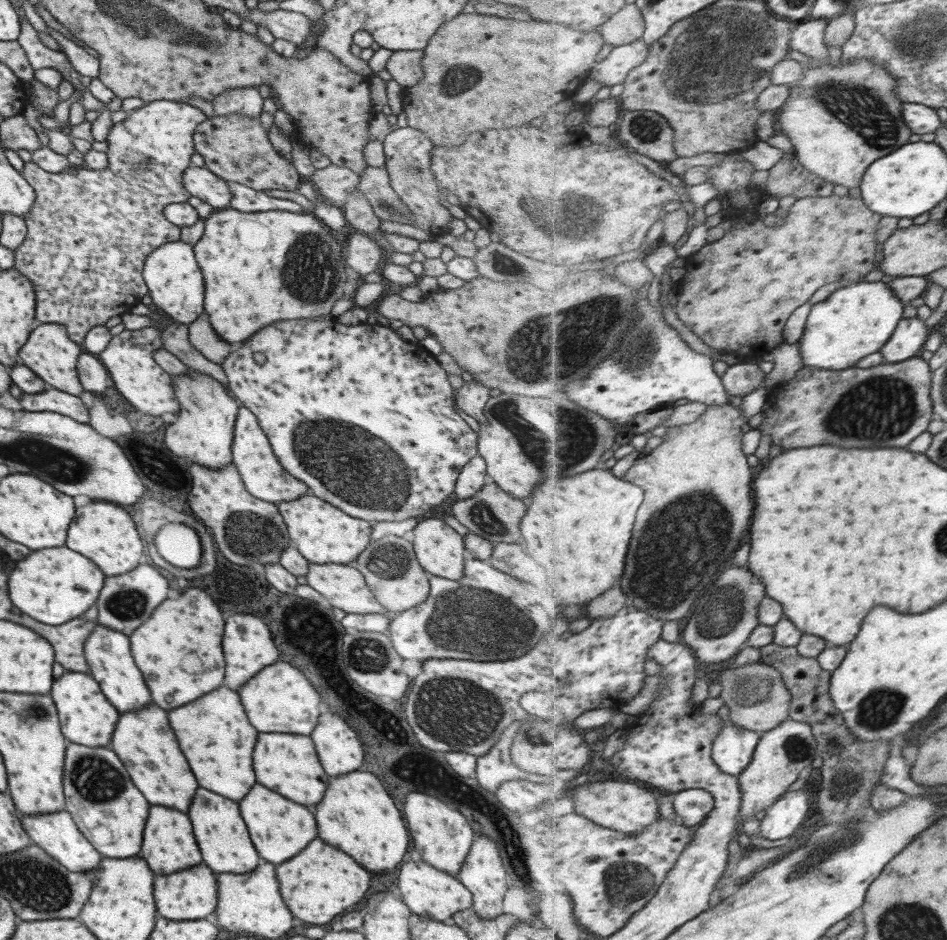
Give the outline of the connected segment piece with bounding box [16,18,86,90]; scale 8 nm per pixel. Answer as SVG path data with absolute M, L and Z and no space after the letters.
M26 18L20 24L20 33L16 41L21 45L33 69L54 68L60 72L61 79L70 82L75 89L86 90L79 83L80 75L71 67L65 54L45 47Z

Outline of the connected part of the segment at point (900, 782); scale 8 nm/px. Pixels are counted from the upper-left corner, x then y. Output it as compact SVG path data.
M897 743L892 744L891 759L886 763L881 783L910 795L920 794L922 787L912 779L911 767L905 765L905 760L900 753L901 748Z

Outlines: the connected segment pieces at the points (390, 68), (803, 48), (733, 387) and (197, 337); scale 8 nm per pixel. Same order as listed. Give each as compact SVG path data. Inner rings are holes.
M392 51L384 69L400 87L412 87L424 76L422 53L422 51Z
M811 18L809 22L799 24L794 30L791 49L797 48L797 51L813 58L817 64L828 61L829 52L825 47L828 23L827 19Z
M737 363L722 376L728 395L745 398L766 381L766 373L758 364Z
M205 312L187 325L187 330L188 342L209 362L219 365L232 351L231 345L219 340L217 334L211 330Z

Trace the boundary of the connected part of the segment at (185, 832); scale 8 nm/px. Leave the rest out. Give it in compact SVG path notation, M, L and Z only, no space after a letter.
M151 806L149 816L143 828L143 840L140 846L141 852L137 854L142 858L153 874L175 874L179 870L189 870L189 867L202 862L199 850L197 850L196 840L191 832L191 824L187 820L187 814L175 812L171 808L161 808L161 806Z

